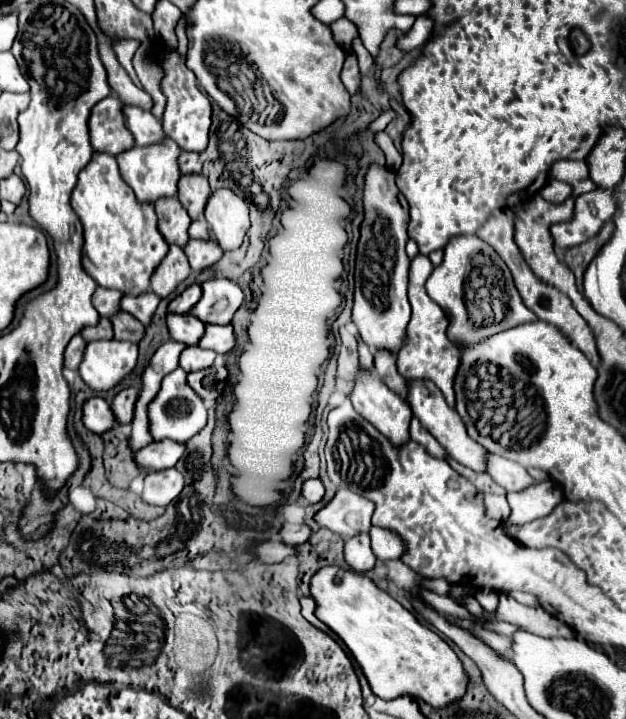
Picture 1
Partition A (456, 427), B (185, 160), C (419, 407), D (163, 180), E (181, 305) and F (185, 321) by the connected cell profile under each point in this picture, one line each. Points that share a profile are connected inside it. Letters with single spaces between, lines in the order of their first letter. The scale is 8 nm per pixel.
A C
B
D
E
F

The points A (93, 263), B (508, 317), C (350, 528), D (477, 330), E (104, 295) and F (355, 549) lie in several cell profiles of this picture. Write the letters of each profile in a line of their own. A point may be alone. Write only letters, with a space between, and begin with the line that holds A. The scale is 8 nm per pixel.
A
B D
C
E
F

